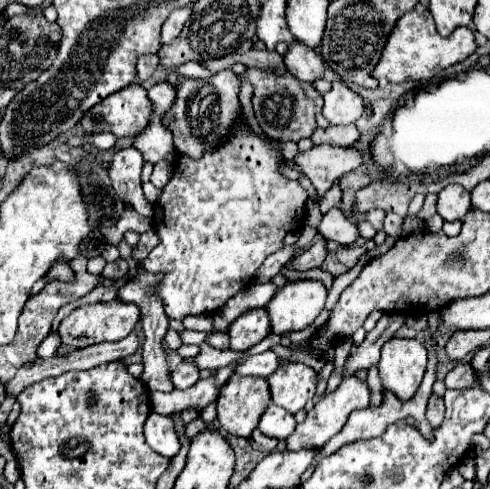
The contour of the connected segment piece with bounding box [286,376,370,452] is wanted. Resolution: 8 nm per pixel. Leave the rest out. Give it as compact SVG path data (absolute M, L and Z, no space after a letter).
M350 376L350 378L342 380L340 386L338 386L334 392L326 394L326 396L306 414L306 420L300 422L300 424L296 426L296 430L286 438L286 450L296 452L296 450L300 450L300 448L312 448L312 450L322 448L332 436L336 436L336 434L344 428L348 416L350 416L354 410L364 410L364 408L368 408L368 402L370 402L370 390L368 390L368 384L366 384L366 382L358 380L356 376Z

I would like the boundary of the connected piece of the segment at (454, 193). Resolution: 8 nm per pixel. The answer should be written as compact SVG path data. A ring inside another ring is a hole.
M450 184L438 194L438 214L444 220L462 220L470 208L470 192L458 184Z

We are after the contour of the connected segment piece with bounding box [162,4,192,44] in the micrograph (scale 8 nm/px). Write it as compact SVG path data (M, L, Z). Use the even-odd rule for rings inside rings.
M192 4L178 8L176 12L172 12L172 16L168 16L168 20L162 26L162 44L170 44L182 32L182 26L190 18L190 14L192 14Z

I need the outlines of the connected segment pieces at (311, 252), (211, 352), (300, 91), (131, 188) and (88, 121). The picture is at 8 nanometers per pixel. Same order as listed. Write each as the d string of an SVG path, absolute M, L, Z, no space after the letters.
M318 240L318 242L314 242L308 250L304 250L298 258L294 256L294 258L288 262L288 268L290 268L290 270L320 268L326 254L328 254L328 250L326 250L326 240Z
M206 342L202 344L200 348L200 354L198 356L190 356L190 358L184 358L182 362L186 364L196 364L196 368L212 368L212 370L220 370L220 368L226 368L230 364L242 364L244 360L244 354L246 352L234 352L234 350L216 350L212 346L208 346Z
M246 68L242 76L238 76L240 84L250 82L254 86L252 94L252 112L256 126L272 140L278 142L300 142L302 138L310 138L316 130L314 116L322 110L322 96L308 82L294 80L288 72L276 78L272 72L260 72L258 68Z
M124 148L118 150L110 162L110 180L116 194L134 206L134 210L146 218L152 218L152 206L148 206L144 194L142 194L142 172L144 160L142 154L136 148Z
M130 84L90 108L80 124L86 132L112 132L118 138L138 136L148 128L152 112L154 108L146 90L138 84Z

